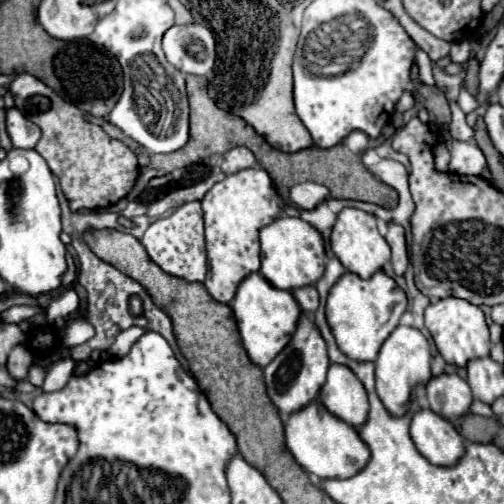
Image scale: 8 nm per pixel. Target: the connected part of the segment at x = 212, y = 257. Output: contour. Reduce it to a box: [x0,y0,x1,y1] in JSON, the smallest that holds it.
[202,166,280,304]

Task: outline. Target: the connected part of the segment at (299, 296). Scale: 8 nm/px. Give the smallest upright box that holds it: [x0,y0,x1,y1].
[292,286,318,312]

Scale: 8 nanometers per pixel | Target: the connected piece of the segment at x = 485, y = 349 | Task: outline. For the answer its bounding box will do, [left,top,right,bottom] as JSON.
[424,296,490,366]

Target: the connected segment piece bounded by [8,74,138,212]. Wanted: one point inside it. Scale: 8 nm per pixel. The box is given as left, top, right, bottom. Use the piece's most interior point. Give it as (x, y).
(95, 171)

